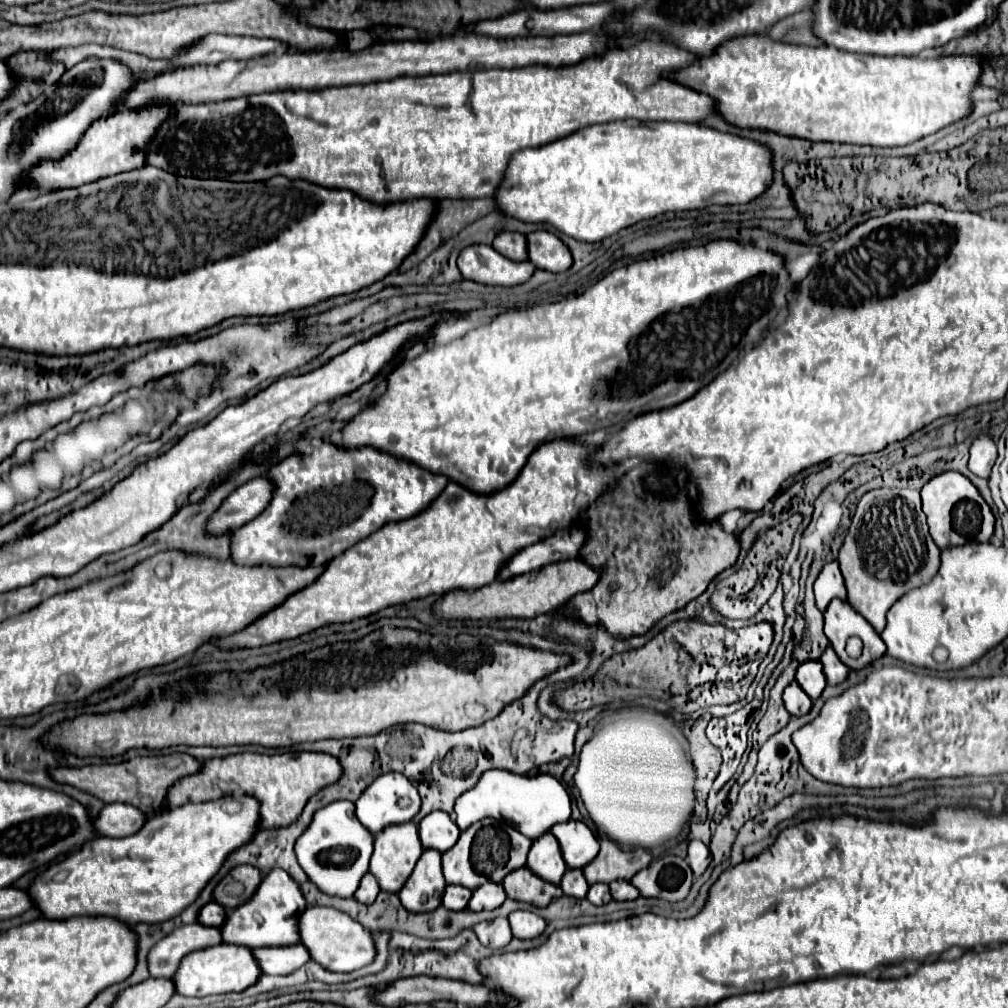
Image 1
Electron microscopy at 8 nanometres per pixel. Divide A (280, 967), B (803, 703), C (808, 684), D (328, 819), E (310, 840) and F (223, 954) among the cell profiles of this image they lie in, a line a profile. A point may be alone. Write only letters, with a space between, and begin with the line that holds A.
A
B
C
D E
F

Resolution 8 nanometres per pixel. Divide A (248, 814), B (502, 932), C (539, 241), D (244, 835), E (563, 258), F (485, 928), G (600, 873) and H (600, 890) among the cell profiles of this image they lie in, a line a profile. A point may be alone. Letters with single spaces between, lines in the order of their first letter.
A D
B F
C E
G
H

